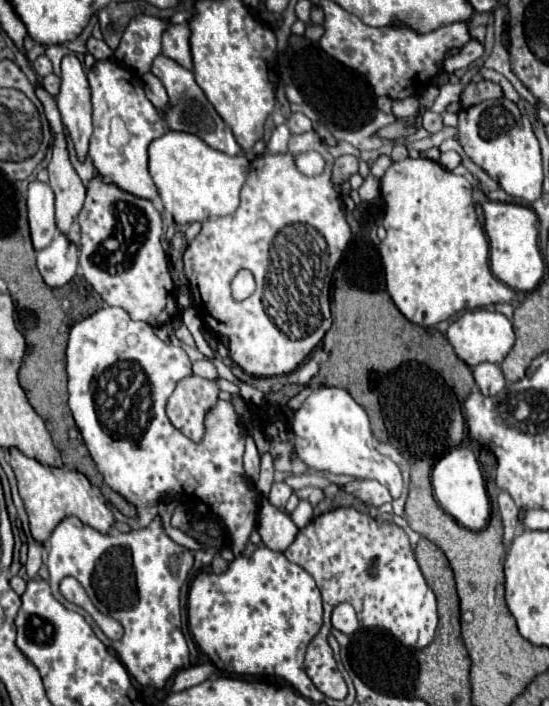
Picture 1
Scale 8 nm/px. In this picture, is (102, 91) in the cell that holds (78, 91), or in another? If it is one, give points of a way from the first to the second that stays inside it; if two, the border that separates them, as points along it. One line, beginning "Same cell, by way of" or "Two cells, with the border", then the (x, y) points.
Two cells, with the border (87, 71), (86, 75), (92, 92), (92, 121), (94, 126), (94, 130), (91, 136), (91, 141), (88, 149), (88, 157)

